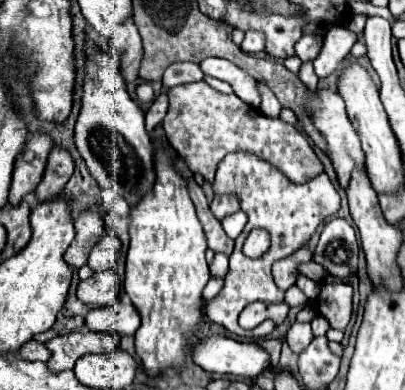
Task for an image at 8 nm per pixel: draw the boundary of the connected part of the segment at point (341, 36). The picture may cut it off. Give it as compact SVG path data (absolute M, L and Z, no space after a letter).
M332 27L324 35L322 51L320 51L318 59L314 61L314 71L316 71L318 79L338 75L342 61L354 43L356 43L356 33L352 33L344 27Z

